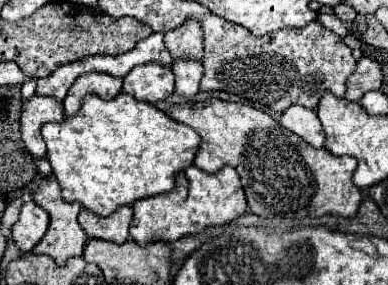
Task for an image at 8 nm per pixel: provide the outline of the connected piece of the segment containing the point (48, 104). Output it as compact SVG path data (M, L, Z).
M34 95L24 107L20 117L20 133L26 149L34 159L46 159L46 145L40 135L44 123L62 123L66 119L62 103L52 97Z

